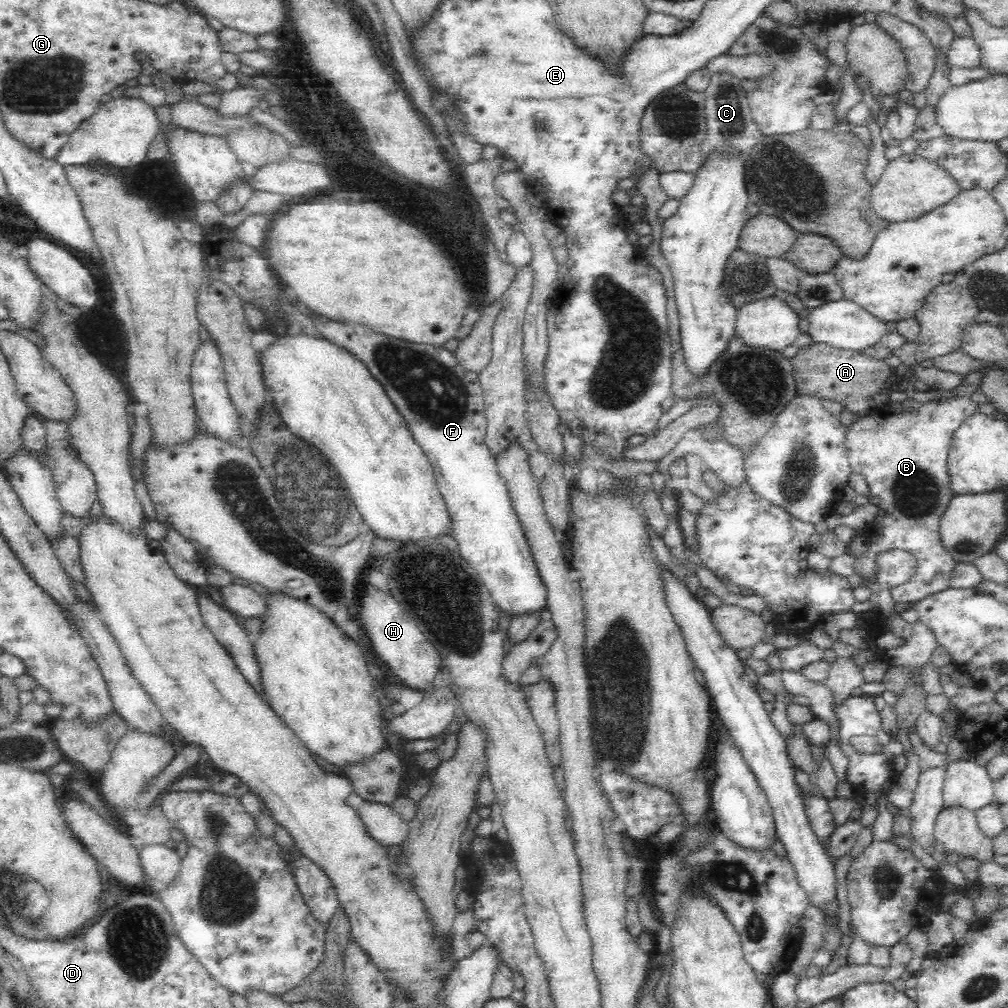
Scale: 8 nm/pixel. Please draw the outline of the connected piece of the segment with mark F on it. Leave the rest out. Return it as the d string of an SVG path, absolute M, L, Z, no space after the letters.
M326 318L320 320L318 328L322 334L326 334L324 336L326 339L340 346L348 346L348 350L352 350L354 354L360 354L360 358L368 362L368 368L372 370L372 374L376 374L376 378L384 382L388 395L407 420L416 443L423 448L424 455L432 465L437 487L450 515L450 523L452 523L450 535L458 542L459 554L480 575L496 608L514 618L531 614L531 616L540 616L541 620L542 614L548 611L546 604L548 589L538 572L528 539L512 506L507 486L497 471L497 458L484 445L487 421L484 392L479 382L479 374L460 366L452 352L444 346L437 347L399 338L388 338L384 334L376 334L366 326L340 324Z

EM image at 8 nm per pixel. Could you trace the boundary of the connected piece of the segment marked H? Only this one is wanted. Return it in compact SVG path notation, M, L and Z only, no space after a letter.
M369 579L362 584L362 594L359 596L358 620L372 644L372 650L376 652L376 658L387 663L392 679L399 680L403 686L424 692L442 668L442 659L436 647L422 634L418 625L404 612L400 601L390 591L376 586Z

